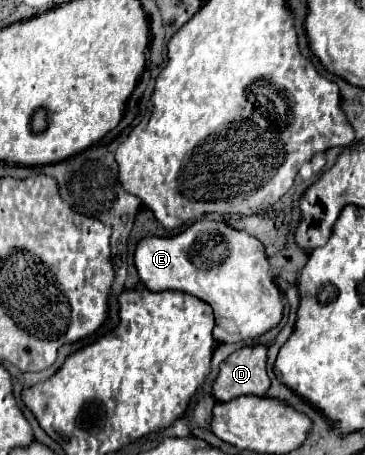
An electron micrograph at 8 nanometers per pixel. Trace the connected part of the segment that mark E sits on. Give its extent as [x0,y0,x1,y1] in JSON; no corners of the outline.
[135,219,283,343]

